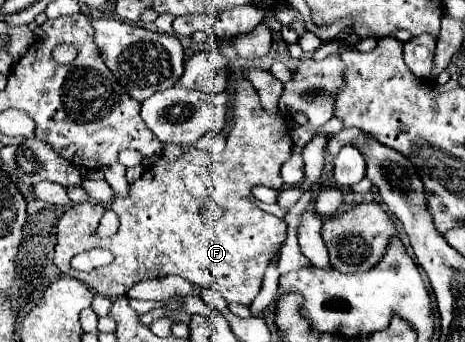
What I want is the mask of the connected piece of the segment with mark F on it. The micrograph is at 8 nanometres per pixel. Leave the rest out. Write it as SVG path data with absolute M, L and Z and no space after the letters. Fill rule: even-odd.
M238 80L238 82L236 82L234 92L232 92L232 106L230 106L230 110L232 110L232 128L230 128L228 134L225 132L216 134L208 132L194 143L180 144L178 146L182 150L182 156L178 156L176 159L170 159L168 156L163 156L163 154L160 153L158 156L152 156L143 160L144 174L142 174L142 178L140 178L138 182L130 184L126 198L116 196L116 198L112 200L111 209L120 216L120 228L118 228L118 232L116 232L114 236L110 236L110 238L98 238L92 230L88 230L88 232L86 232L88 236L84 238L84 226L80 226L80 222L84 224L84 218L90 218L90 216L84 216L84 210L88 208L88 204L82 202L82 204L76 204L76 206L68 208L68 210L62 214L62 216L64 216L64 256L54 256L52 262L54 262L56 266L58 266L58 264L68 264L72 256L76 256L76 254L80 254L80 252L84 252L84 250L90 250L90 248L100 246L100 248L108 248L108 250L114 254L114 262L112 262L110 266L106 266L106 268L98 268L98 270L92 270L90 274L82 274L80 278L82 278L86 284L90 284L90 288L92 288L94 292L98 292L98 294L102 294L102 296L120 298L120 296L126 296L128 290L130 290L136 282L140 282L140 280L162 278L162 276L168 276L168 274L178 274L178 276L184 276L186 280L192 280L194 284L200 284L200 286L218 290L228 302L238 302L238 304L250 306L252 300L256 298L260 286L262 286L262 276L264 276L266 268L268 268L270 262L276 258L280 246L282 246L284 240L286 240L286 228L288 228L284 220L280 220L280 218L276 218L276 216L272 216L272 214L266 214L264 210L260 210L260 208L254 204L252 188L254 188L254 186L268 186L268 188L276 188L276 190L282 188L284 182L282 182L282 178L280 178L280 168L282 168L282 164L284 164L284 162L290 158L290 154L292 154L292 138L290 138L290 128L288 128L288 116L286 116L282 110L278 110L278 112L268 112L268 110L264 110L264 106L262 106L260 100L258 100L258 92L256 92L254 86L250 84L250 80ZM208 198L214 198L220 206L224 206L226 214L224 214L222 220L218 220L218 222L208 222L204 216L200 216L200 206L202 206L202 202L208 200Z

